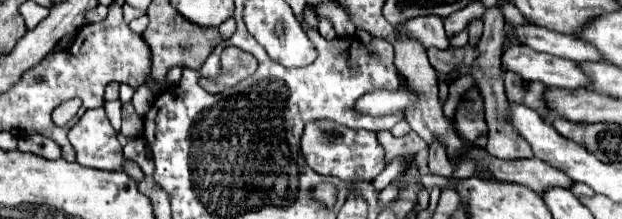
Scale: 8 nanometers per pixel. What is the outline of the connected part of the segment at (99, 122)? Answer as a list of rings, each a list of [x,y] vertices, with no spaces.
[[[104,106],[84,112],[84,116],[68,130],[68,140],[76,150],[76,162],[98,170],[122,170],[124,154],[110,126]]]

